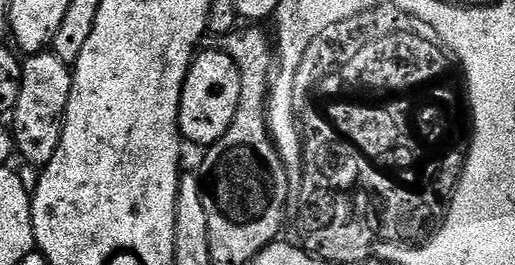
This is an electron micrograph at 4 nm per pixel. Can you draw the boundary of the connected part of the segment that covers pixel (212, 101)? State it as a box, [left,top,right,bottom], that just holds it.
[180,50,242,146]

